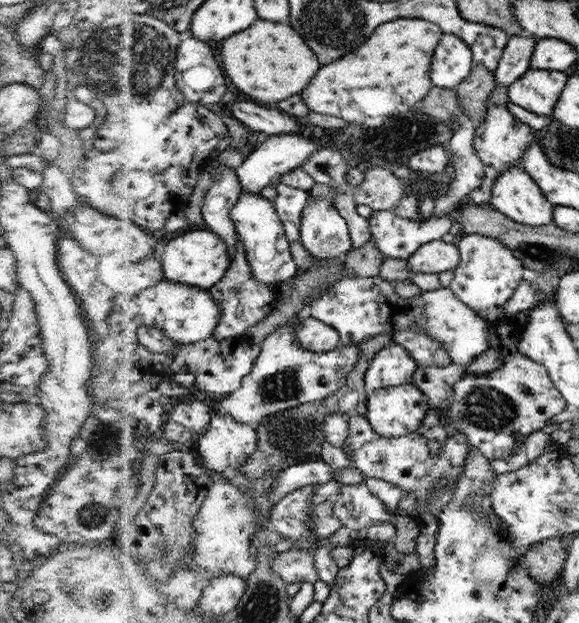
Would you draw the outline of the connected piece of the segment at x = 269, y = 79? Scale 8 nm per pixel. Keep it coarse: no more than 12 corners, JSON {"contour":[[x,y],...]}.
{"contour":[[260,17],[222,43],[236,86],[300,94],[322,62],[290,22]]}

